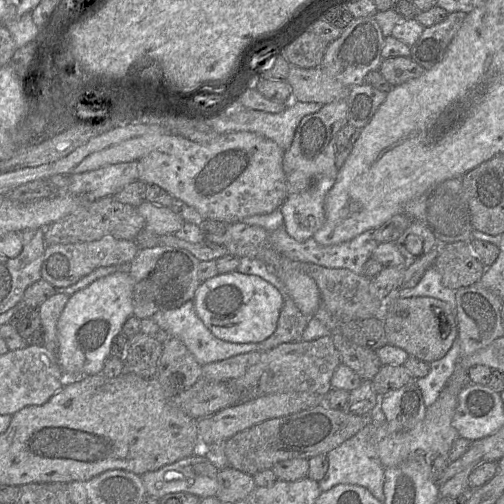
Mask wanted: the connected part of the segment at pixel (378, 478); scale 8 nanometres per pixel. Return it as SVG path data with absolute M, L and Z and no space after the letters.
M379 407L374 412L373 419L351 438L327 453L329 462L325 477L318 482L321 492L326 492L338 484L359 485L368 489L379 501L383 502L384 467L381 465L373 446L374 430L385 423L385 417Z

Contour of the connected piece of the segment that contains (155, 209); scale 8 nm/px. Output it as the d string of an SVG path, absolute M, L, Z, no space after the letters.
M143 201L136 209L145 219L145 229L158 236L174 234L185 223L183 218L169 207Z

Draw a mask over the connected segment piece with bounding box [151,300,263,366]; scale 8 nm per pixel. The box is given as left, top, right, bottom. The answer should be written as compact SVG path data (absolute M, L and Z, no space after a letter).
M189 300L175 309L157 311L151 318L170 336L181 340L202 366L263 348L263 341L257 343L233 343L217 338L197 315L193 300Z

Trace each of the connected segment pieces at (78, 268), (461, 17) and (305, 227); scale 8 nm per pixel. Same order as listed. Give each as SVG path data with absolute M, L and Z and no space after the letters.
M110 235L91 242L47 245L41 266L41 277L55 288L68 287L99 267L130 263L139 250L135 240L118 239Z
M463 12L448 13L444 21L424 28L419 39L411 46L409 57L425 71L434 67L443 58L448 46L464 23L466 15L467 14Z
M317 178L306 190L289 194L280 207L287 233L303 242L311 238L325 223L324 201L335 180Z

